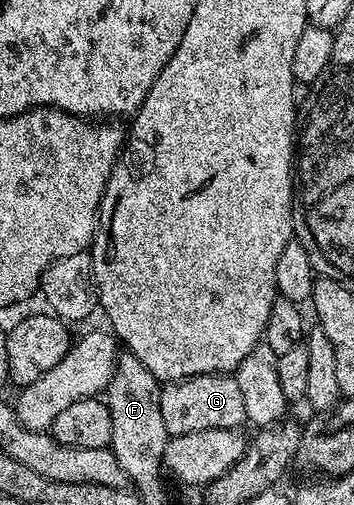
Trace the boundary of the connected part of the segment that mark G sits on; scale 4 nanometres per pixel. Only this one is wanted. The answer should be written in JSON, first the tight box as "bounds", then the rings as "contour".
{"bounds":[159,374,246,437],"contour":[[[232,374],[224,375],[196,375],[190,379],[178,379],[175,383],[166,383],[162,386],[159,397],[159,410],[163,413],[163,425],[167,425],[170,437],[183,433],[199,433],[208,427],[215,429],[234,430],[246,422],[243,409],[243,393],[239,393],[239,385]]]}

